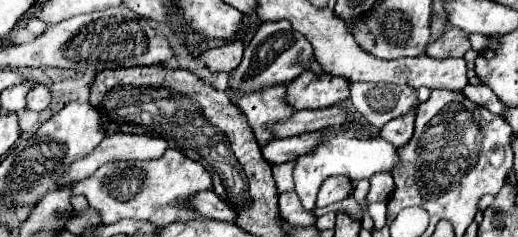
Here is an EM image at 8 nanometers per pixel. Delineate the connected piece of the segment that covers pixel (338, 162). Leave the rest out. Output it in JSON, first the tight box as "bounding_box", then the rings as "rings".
{"bounding_box":[293,135,399,211],"rings":[[[329,135],[313,153],[297,159],[293,179],[295,193],[299,195],[303,207],[311,211],[321,183],[331,175],[347,175],[351,179],[371,179],[375,173],[393,173],[399,167],[399,151],[385,139],[357,139],[349,135]]]}

